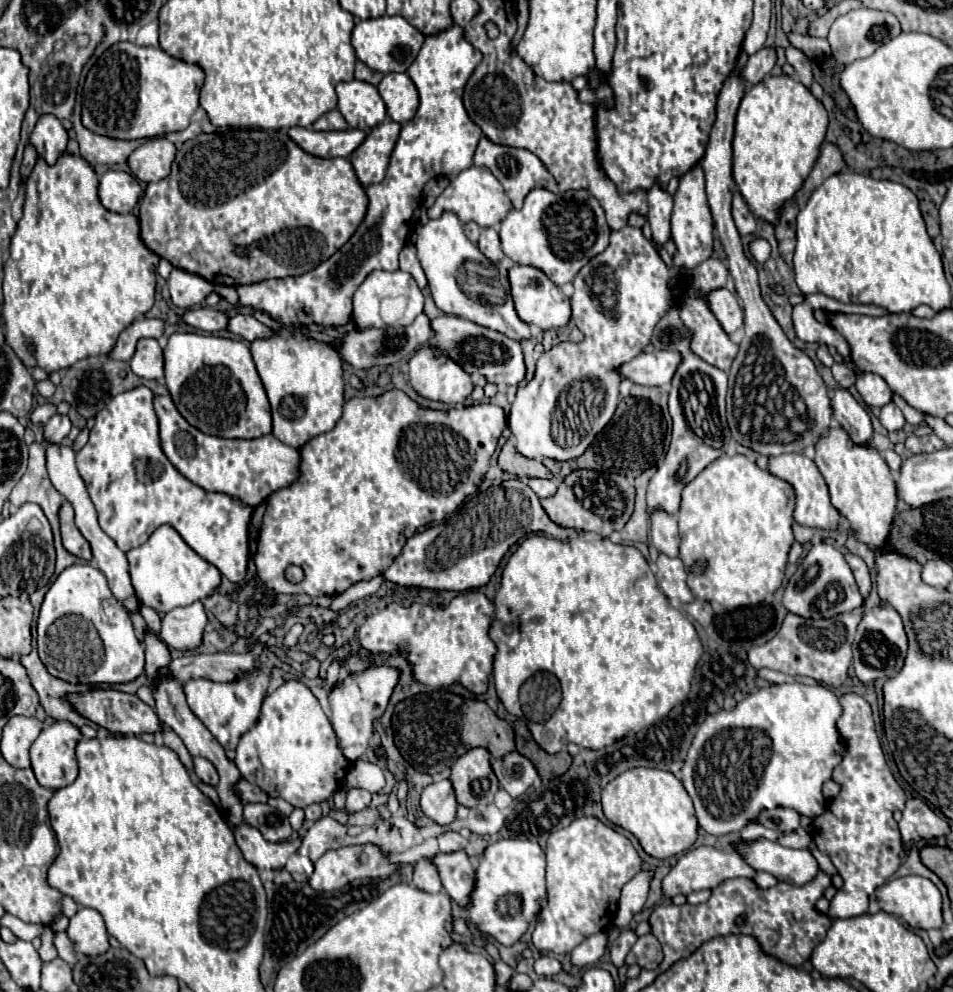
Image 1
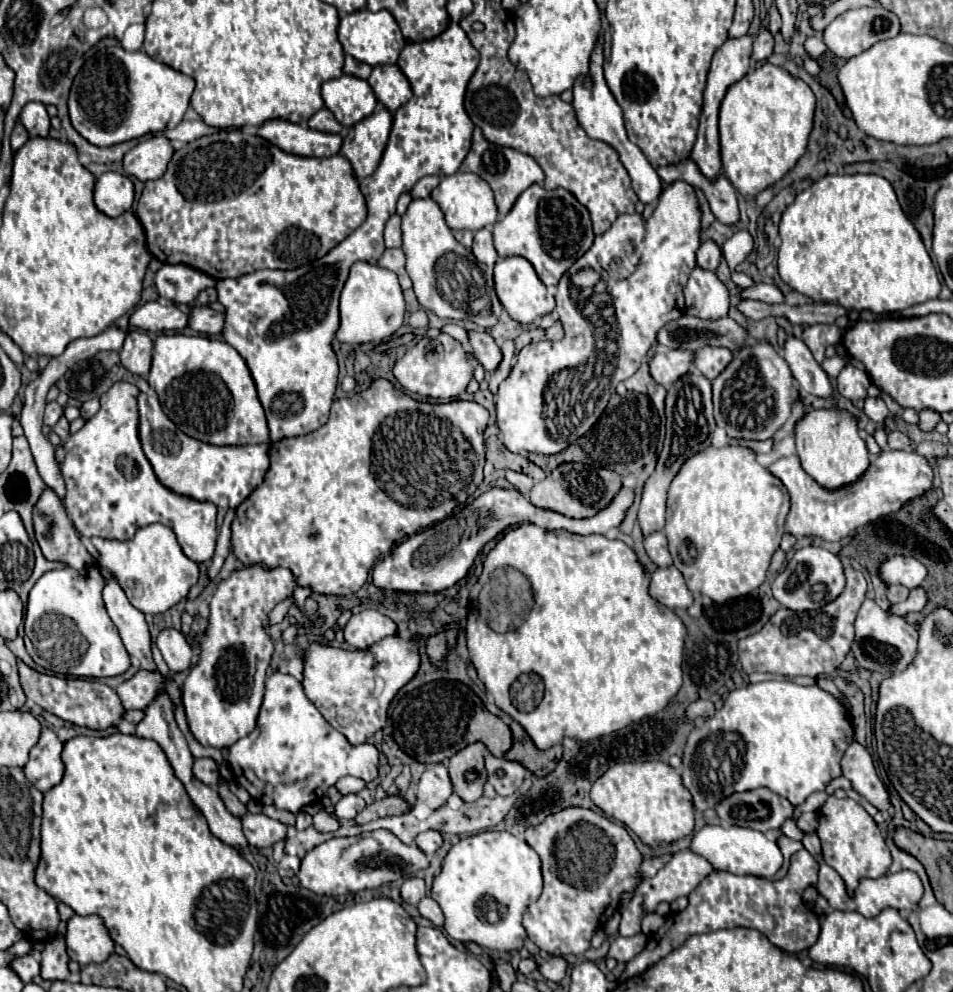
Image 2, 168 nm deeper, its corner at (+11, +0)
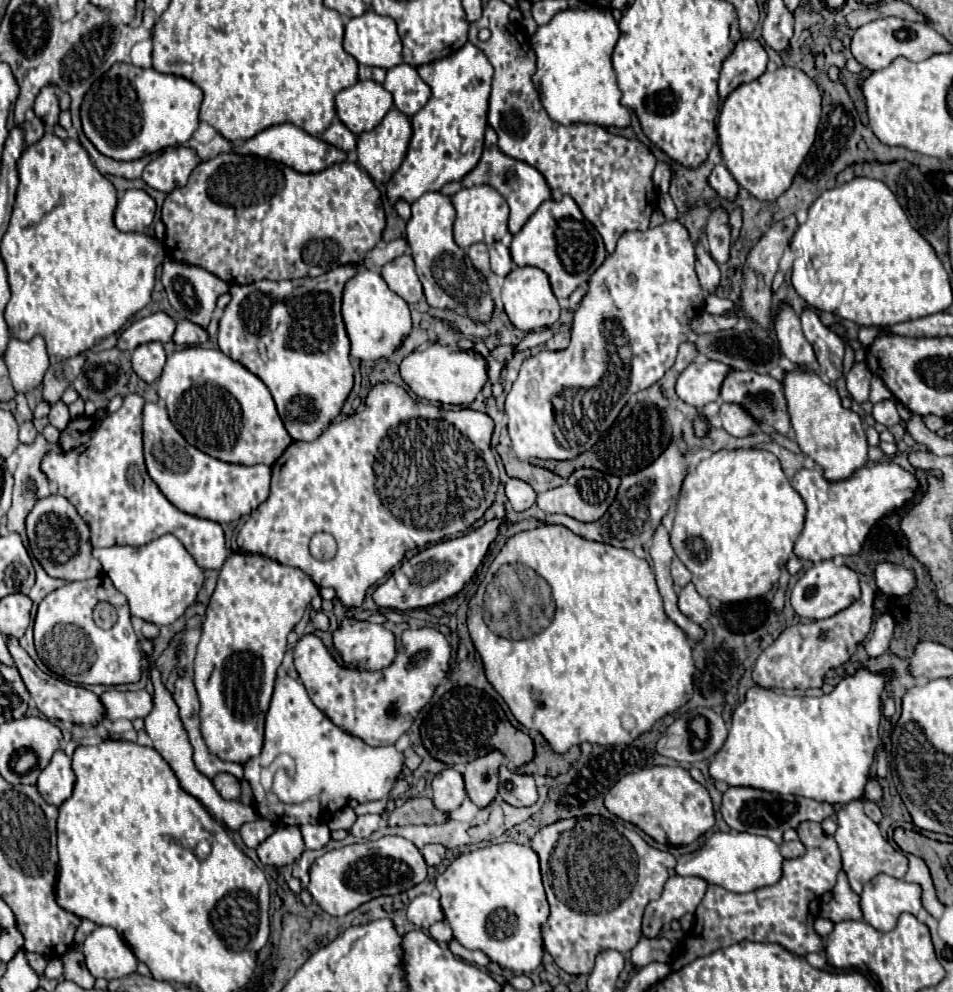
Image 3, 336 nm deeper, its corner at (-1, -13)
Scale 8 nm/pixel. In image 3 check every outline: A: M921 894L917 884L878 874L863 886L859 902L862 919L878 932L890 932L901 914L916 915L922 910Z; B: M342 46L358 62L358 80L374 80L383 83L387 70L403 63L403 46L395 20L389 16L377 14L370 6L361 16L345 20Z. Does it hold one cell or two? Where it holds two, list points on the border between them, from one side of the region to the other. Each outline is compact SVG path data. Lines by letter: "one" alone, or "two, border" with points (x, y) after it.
A: one
B: two, border (358, 65), (378, 66), (386, 70)

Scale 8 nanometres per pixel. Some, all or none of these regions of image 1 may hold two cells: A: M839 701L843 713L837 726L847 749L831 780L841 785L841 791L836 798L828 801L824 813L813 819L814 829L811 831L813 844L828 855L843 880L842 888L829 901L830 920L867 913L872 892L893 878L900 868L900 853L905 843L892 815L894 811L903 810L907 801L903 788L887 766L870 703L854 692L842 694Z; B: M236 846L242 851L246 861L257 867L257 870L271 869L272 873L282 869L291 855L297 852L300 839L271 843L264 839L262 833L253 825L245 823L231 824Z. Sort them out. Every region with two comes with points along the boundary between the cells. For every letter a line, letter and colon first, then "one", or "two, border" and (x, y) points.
A: one
B: one

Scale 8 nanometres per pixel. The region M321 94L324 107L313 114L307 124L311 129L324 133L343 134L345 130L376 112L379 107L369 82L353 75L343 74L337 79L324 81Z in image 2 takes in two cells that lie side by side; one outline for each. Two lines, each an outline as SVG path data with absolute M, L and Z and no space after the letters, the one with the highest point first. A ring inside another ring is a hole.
M345 75L324 81L321 89L324 107L347 130L369 117L379 107L375 93L364 79Z
M322 107L313 114L308 121L308 126L316 131L323 131L324 133L343 134L345 129L335 119L335 116L329 109Z

